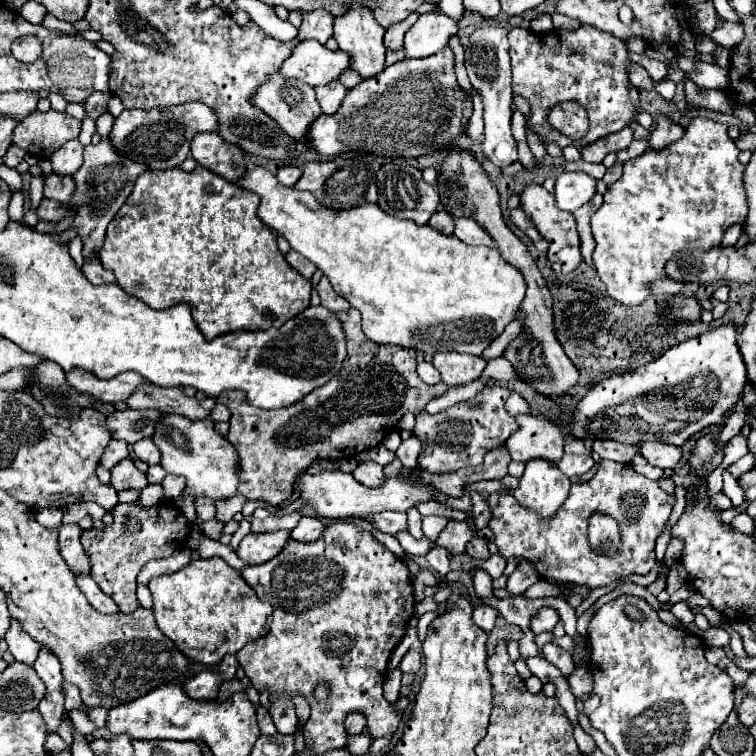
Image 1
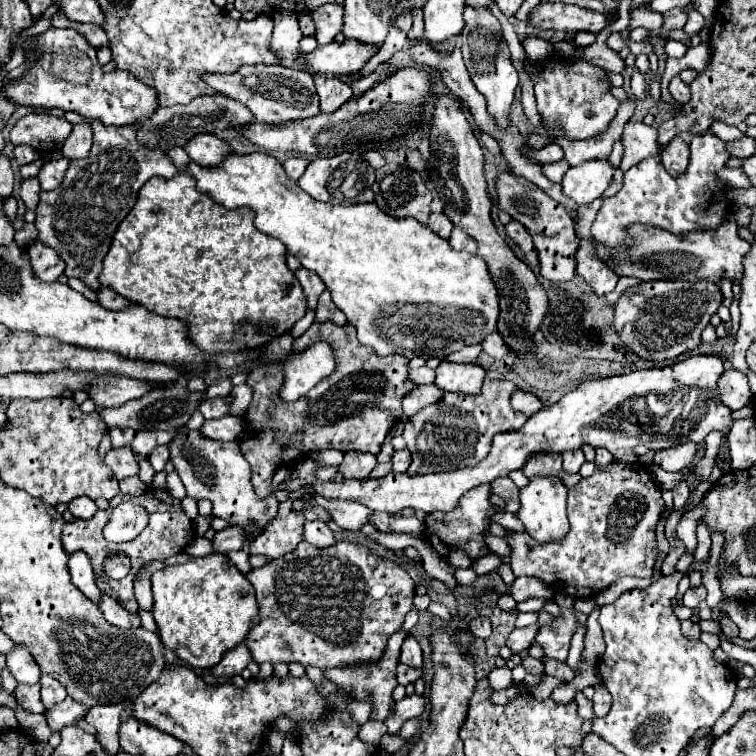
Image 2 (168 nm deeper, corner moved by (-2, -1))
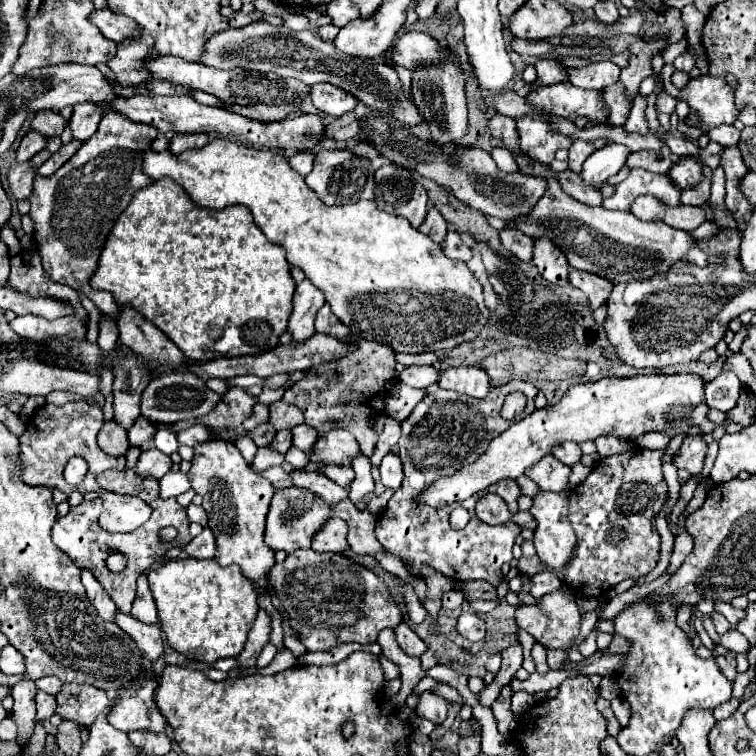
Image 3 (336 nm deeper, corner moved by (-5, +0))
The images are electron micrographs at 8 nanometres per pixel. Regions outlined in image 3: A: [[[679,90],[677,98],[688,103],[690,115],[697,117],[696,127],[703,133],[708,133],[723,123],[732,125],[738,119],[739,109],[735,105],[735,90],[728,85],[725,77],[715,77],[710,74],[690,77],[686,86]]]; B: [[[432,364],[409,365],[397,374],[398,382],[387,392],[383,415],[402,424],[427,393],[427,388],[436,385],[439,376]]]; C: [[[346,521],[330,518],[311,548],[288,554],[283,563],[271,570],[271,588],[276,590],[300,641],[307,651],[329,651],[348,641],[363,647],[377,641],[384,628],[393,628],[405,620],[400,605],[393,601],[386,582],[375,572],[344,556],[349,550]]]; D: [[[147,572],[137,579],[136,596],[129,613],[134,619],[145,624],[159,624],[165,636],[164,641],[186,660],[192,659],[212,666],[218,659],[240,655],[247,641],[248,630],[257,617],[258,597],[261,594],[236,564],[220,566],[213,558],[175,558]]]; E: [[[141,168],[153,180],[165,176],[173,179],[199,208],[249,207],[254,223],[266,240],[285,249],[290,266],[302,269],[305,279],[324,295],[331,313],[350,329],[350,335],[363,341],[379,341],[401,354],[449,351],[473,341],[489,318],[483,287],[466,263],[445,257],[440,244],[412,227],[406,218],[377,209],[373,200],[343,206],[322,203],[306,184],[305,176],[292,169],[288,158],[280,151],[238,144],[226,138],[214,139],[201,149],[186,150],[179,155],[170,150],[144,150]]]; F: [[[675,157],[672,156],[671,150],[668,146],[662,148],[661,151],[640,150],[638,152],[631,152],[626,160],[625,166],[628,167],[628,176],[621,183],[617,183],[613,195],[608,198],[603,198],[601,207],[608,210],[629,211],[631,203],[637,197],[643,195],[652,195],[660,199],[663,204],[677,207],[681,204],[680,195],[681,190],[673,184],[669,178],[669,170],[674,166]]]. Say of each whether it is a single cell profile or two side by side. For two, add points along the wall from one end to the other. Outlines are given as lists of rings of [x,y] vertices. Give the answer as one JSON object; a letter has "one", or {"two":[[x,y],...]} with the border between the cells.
{"A":"one","B":{"two":[[398,381],[410,387],[426,390]]},"C":{"two":[[311,547],[319,552],[340,552],[343,554]]},"D":{"two":[[146,574],[147,585],[155,602],[159,623]]},"E":"one","F":{"two":[[629,170],[634,167],[641,167],[667,175]]}}

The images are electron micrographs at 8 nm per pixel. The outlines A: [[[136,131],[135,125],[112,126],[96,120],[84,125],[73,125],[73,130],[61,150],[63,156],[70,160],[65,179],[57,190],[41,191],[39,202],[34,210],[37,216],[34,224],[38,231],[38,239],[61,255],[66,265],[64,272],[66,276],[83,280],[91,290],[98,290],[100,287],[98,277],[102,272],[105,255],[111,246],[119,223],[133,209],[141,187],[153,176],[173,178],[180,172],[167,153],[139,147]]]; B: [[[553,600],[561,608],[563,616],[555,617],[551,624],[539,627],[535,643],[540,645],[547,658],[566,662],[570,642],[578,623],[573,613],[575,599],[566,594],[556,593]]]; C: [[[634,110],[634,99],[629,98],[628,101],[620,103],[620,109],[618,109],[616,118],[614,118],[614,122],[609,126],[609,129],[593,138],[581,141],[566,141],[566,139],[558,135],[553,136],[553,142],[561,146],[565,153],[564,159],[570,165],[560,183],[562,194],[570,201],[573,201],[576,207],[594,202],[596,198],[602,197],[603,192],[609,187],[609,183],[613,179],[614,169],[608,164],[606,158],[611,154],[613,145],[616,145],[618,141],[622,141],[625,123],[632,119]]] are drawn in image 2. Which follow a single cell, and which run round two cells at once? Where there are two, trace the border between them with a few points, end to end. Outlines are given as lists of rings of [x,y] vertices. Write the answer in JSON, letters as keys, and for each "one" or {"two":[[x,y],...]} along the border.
{"A":{"two":[[90,123],[92,135],[88,153],[84,158],[70,161]]},"B":"one","C":{"two":[[605,159],[589,160],[570,167]]}}

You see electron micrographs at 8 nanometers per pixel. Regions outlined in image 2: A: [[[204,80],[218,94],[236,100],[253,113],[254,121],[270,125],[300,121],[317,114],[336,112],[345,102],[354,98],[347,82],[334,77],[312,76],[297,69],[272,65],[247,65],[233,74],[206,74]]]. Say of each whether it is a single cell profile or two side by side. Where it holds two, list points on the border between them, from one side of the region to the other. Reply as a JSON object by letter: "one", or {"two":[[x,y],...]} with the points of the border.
{"A":{"two":[[314,76],[313,83],[321,111]]}}

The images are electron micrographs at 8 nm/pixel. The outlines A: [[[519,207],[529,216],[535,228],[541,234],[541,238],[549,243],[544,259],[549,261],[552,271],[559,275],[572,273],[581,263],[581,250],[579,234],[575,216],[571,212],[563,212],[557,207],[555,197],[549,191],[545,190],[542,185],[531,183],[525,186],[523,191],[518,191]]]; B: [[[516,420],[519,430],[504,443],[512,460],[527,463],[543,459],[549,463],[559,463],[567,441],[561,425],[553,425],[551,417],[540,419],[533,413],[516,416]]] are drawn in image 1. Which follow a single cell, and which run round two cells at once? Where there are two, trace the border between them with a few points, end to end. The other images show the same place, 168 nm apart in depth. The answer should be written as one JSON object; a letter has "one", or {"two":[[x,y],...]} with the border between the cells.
{"A":"one","B":"one"}

